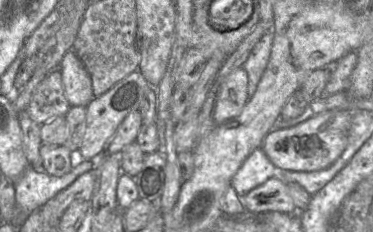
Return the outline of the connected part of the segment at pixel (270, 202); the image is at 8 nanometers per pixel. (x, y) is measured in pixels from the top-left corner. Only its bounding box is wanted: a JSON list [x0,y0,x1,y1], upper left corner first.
[241,177,298,215]

